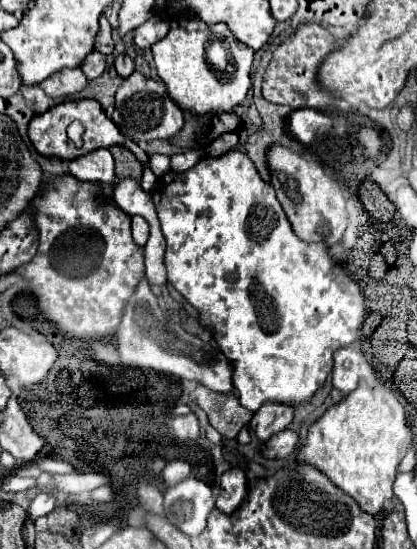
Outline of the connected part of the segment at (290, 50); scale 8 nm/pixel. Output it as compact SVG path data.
M313 23L313 25L303 25L301 29L297 29L273 53L273 59L263 75L263 97L277 105L289 105L291 109L301 109L301 107L325 109L325 107L329 107L331 97L323 89L317 89L315 73L317 73L317 65L321 65L321 61L325 59L327 53L331 53L333 47L337 47L337 41L321 25Z

